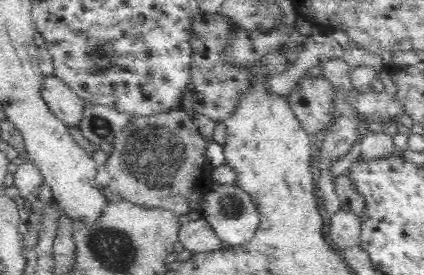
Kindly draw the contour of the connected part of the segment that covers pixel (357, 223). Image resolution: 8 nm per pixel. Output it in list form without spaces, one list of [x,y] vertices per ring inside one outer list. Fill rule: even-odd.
[[[339,210],[331,218],[328,242],[336,250],[347,250],[360,244],[361,220],[355,214]]]

